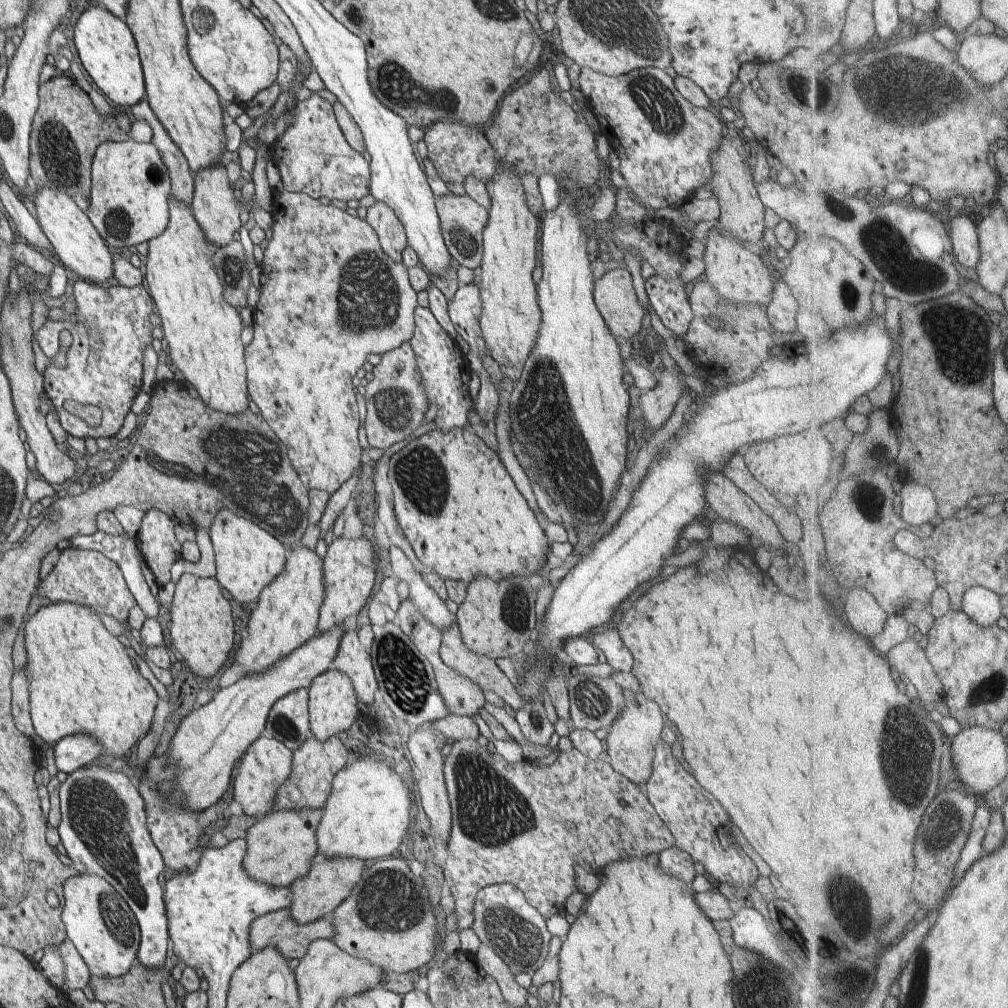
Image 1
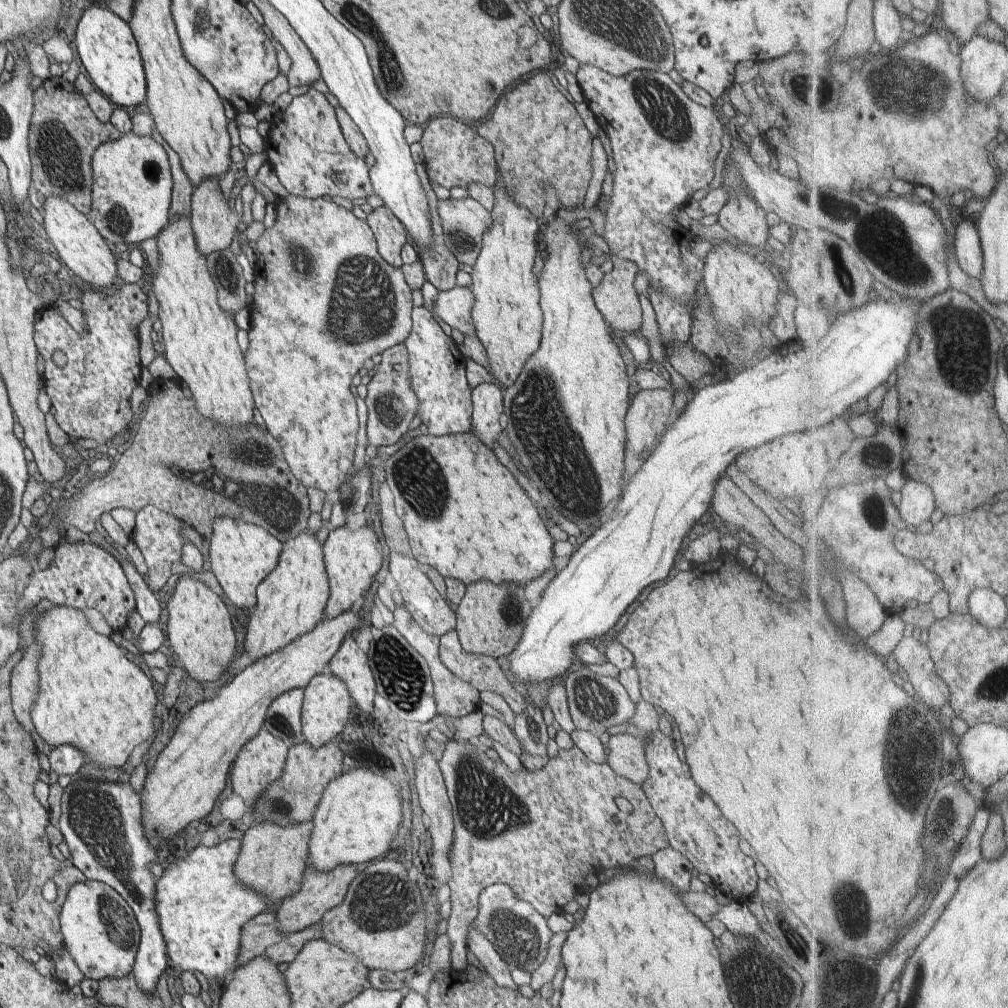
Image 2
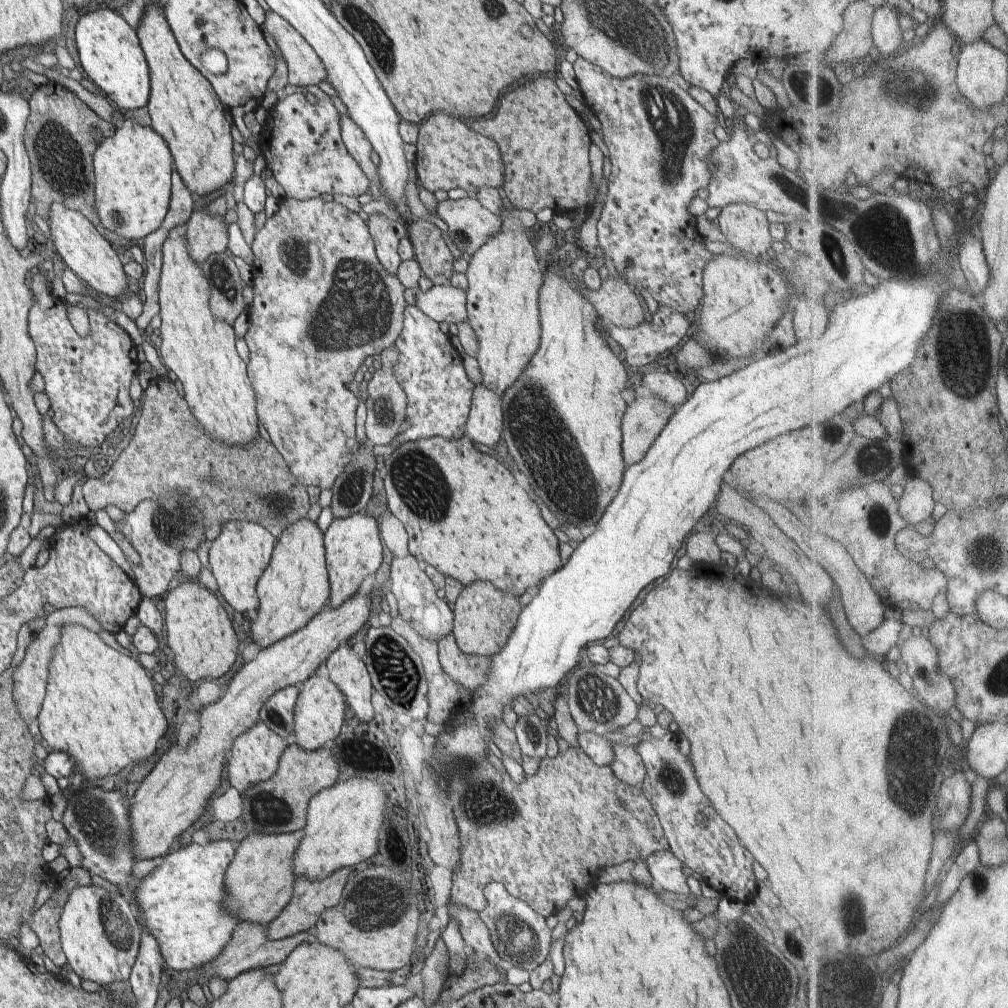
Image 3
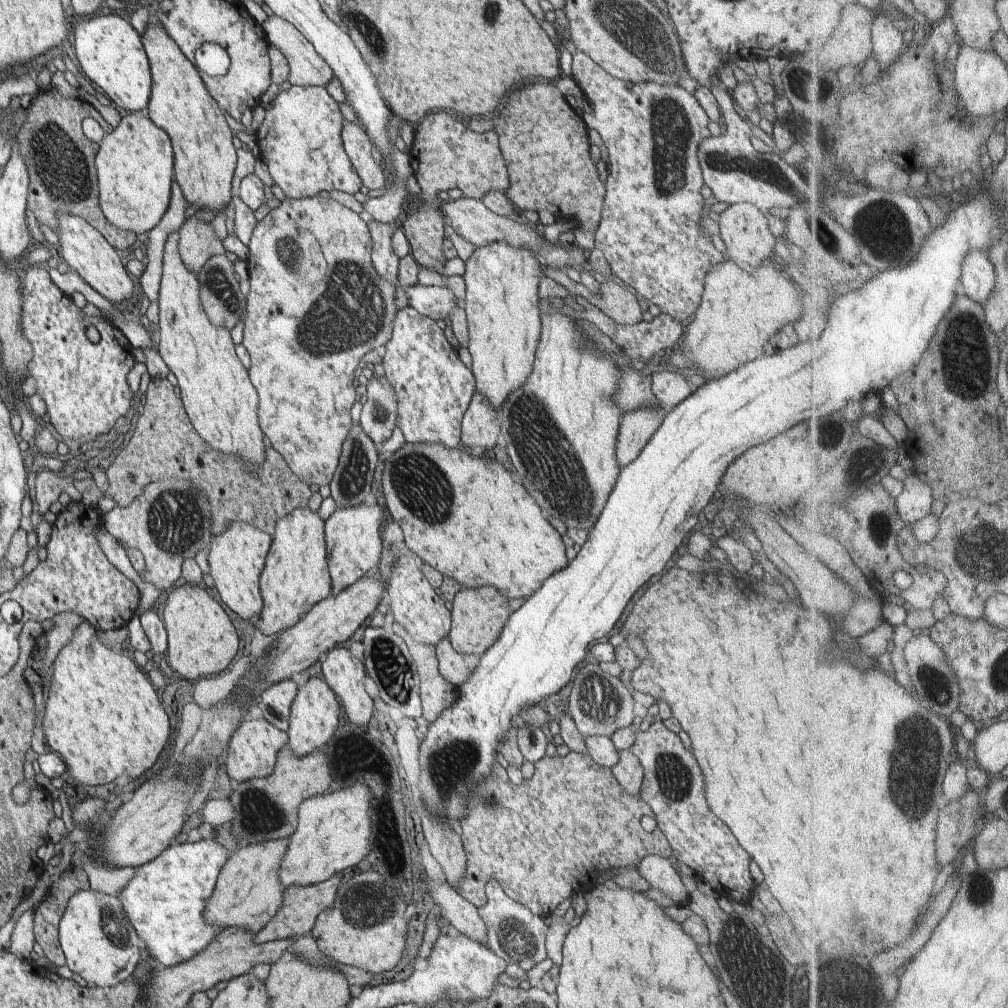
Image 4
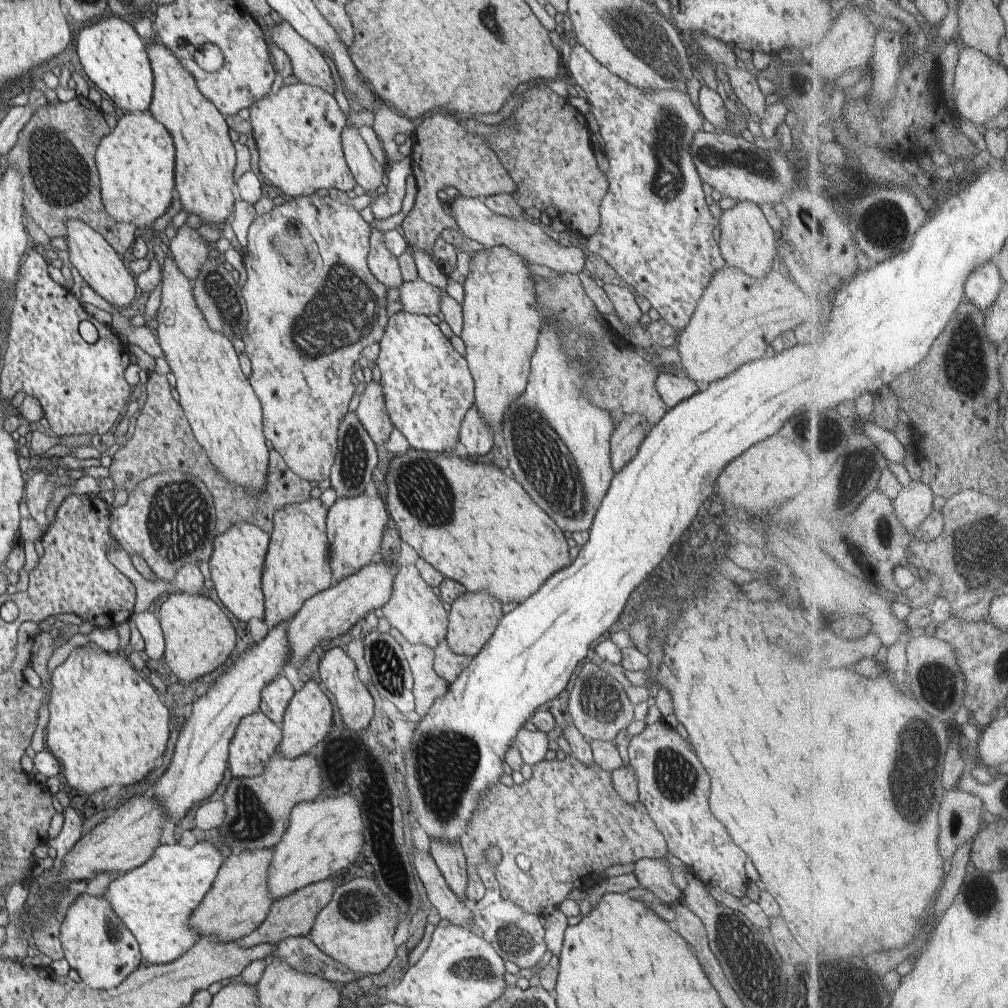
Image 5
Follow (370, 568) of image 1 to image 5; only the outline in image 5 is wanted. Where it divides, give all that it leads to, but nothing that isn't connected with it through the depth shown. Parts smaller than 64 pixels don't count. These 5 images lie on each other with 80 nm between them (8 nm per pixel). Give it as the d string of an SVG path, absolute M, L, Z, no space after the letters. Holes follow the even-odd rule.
M364 494L354 498L338 498L327 510L325 525L334 584L356 574L361 568L368 566L379 557L386 524L388 524L387 510L378 494L375 497Z

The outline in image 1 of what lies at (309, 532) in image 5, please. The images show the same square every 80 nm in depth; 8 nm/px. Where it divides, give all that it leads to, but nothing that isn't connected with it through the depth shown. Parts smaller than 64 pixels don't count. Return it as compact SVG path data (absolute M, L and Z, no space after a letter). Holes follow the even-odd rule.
M301 543L297 544L288 552L283 572L262 589L259 600L256 602L257 606L252 611L247 624L247 636L243 637L235 653L233 664L240 664L247 675L265 673L292 651L316 637L319 632L319 610L324 595L323 561L317 556L316 551L313 552Z

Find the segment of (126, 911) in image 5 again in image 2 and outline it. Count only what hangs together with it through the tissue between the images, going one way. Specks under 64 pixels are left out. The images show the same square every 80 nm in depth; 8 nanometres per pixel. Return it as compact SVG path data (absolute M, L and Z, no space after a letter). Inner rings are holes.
M228 839L214 847L201 844L191 852L170 856L163 875L156 879L155 905L171 964L182 971L202 972L210 985L214 980L216 983L220 981L222 988L237 968L242 927L269 908L266 897L235 877L234 867L240 851L241 841L238 839Z

